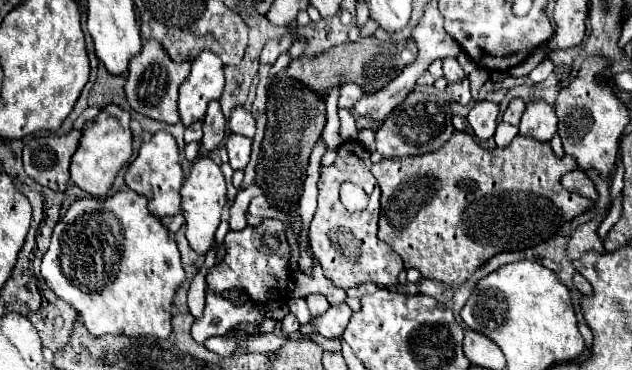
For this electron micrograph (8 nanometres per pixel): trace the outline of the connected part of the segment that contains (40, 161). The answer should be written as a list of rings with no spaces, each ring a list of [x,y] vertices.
[[[72,129],[66,135],[34,137],[24,145],[22,151],[26,175],[52,191],[64,193],[70,181],[70,159],[78,147],[78,141],[78,129]]]

